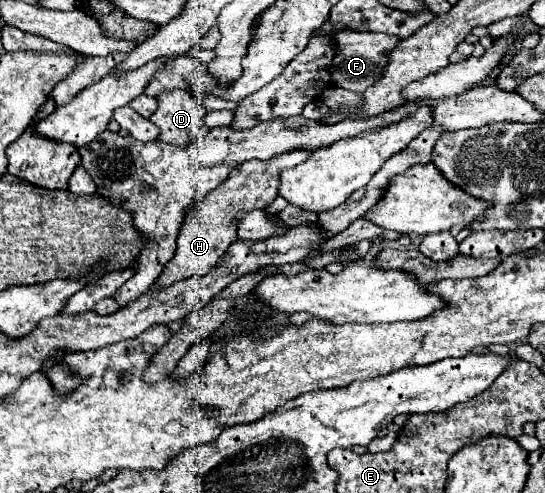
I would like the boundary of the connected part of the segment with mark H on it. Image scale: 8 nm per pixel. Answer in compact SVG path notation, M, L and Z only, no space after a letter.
M289 150L269 160L247 160L241 164L239 170L233 170L223 184L219 184L213 192L209 192L203 198L203 202L187 214L177 236L175 256L165 264L157 280L159 286L165 288L179 280L207 274L225 254L227 246L237 240L237 212L249 212L255 208L263 210L265 206L269 206L277 198L277 190L281 184L279 178L281 170L305 162L309 156L311 150Z

